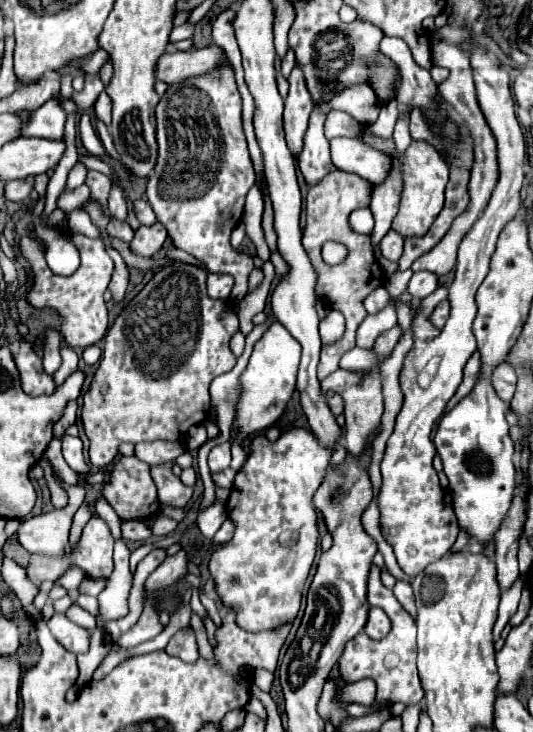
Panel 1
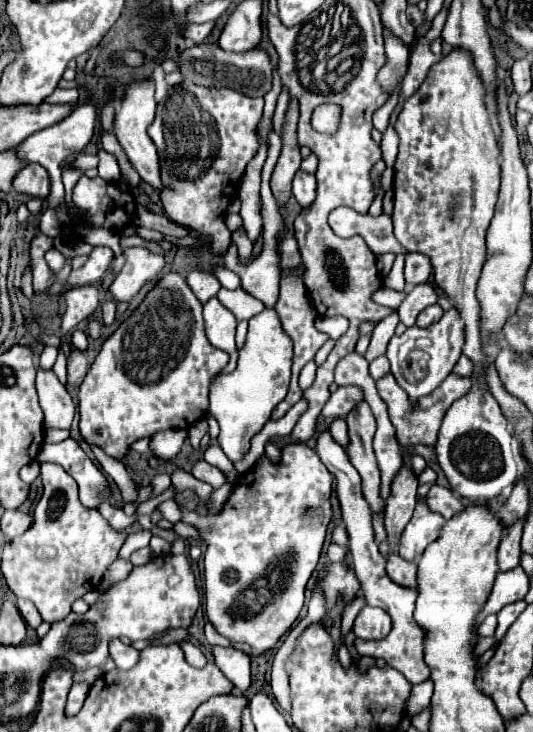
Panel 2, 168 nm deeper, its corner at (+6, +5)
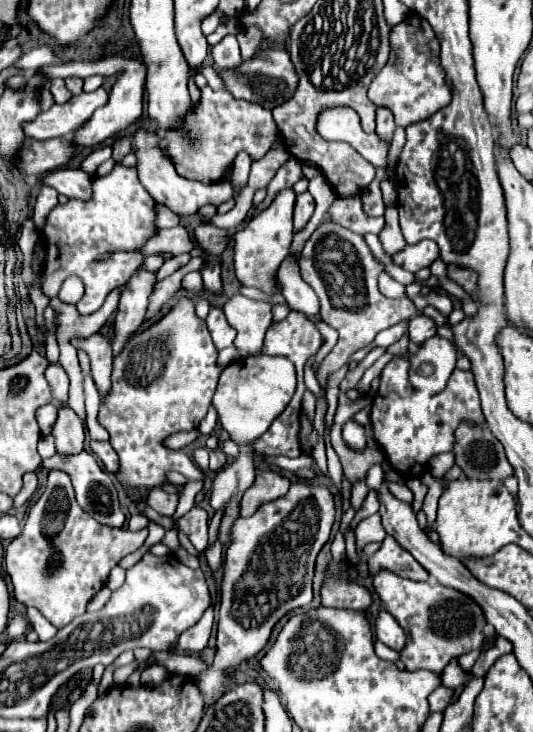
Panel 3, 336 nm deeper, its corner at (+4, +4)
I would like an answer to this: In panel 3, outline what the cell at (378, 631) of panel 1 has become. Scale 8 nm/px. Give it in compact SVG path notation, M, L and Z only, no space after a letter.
M381 611L377 617L377 625L375 625L375 637L379 641L383 641L387 647L401 651L403 645L407 643L407 635L405 631L399 627L399 623L395 621L395 617L391 617L391 613Z

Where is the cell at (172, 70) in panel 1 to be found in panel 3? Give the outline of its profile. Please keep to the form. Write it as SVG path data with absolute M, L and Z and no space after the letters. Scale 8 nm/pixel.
M265 47L261 49L251 61L241 63L239 69L235 71L219 71L225 87L229 93L233 93L237 99L245 99L251 103L259 103L265 109L275 109L283 101L295 95L295 89L299 85L299 77L295 73L295 67L291 65L291 57L287 49L273 49Z

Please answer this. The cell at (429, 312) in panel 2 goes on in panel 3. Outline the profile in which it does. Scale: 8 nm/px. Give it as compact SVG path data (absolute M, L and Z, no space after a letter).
M415 315L409 321L409 339L413 345L423 345L423 341L437 335L437 325L427 315Z

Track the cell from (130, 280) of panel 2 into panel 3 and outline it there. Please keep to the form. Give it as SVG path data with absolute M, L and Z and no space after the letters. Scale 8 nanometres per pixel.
M141 271L131 277L129 287L121 293L119 309L113 325L113 331L115 331L111 341L113 357L123 351L123 345L127 345L131 335L135 335L137 329L141 327L153 287L155 287L155 273Z

